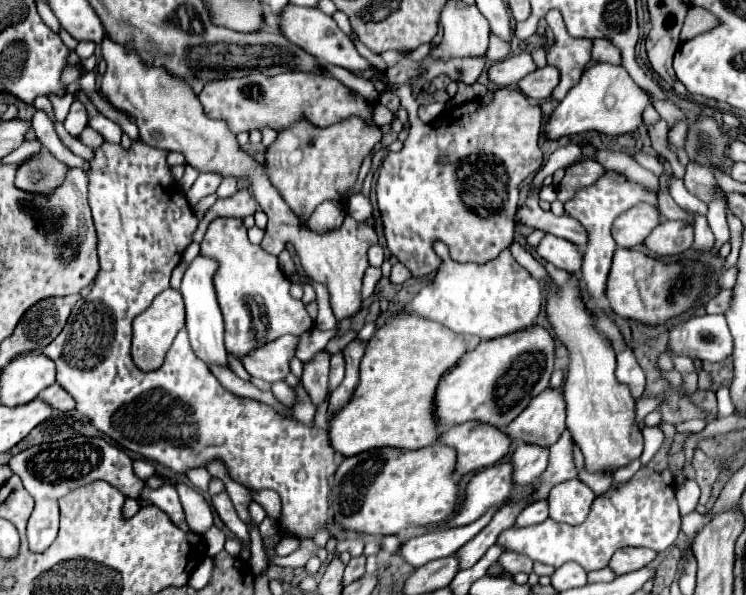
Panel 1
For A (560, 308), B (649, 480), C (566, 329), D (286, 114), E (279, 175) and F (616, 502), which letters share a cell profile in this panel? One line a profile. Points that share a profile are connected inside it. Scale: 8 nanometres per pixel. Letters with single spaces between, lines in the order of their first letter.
A C
B F
D
E

